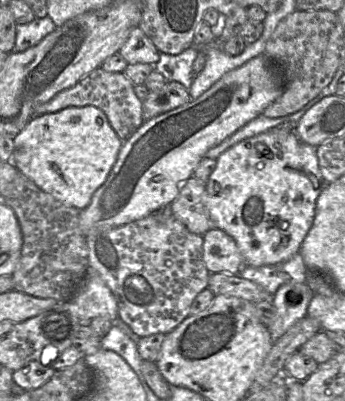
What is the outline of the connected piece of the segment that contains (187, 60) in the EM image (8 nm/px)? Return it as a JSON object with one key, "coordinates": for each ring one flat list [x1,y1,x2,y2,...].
{"coordinates":[[192,45,178,55,160,53,154,69,161,73,167,82,180,82,188,91,193,83,193,63,197,57,197,46]]}

